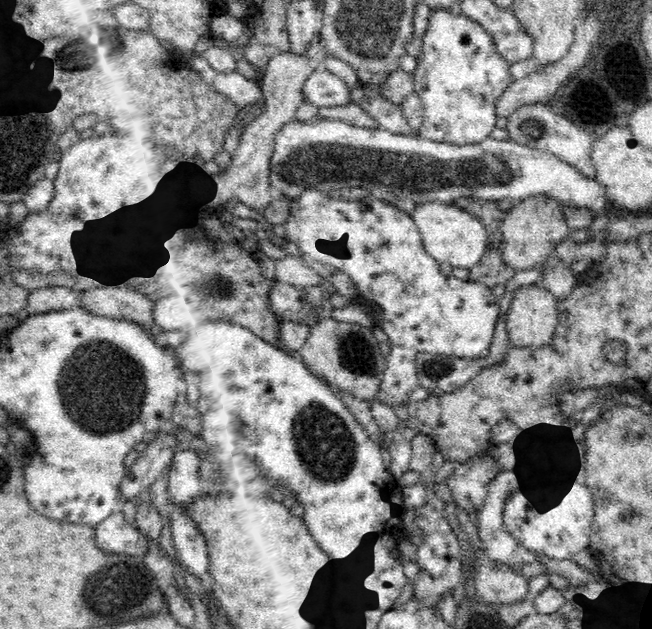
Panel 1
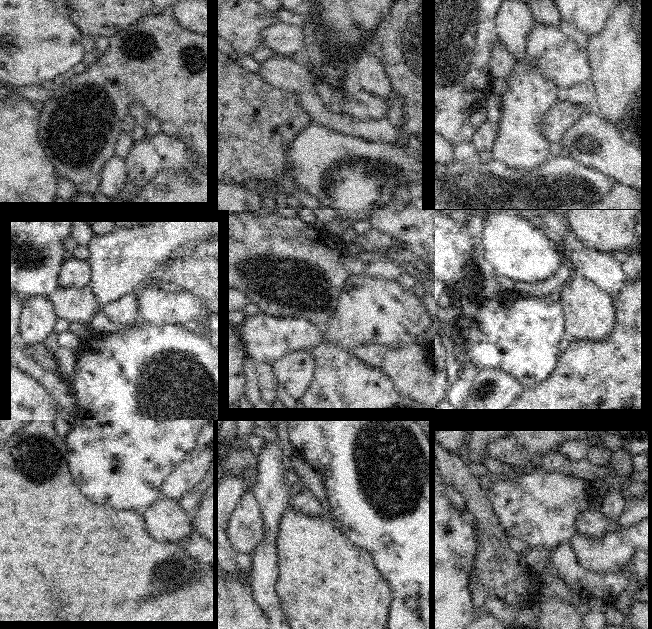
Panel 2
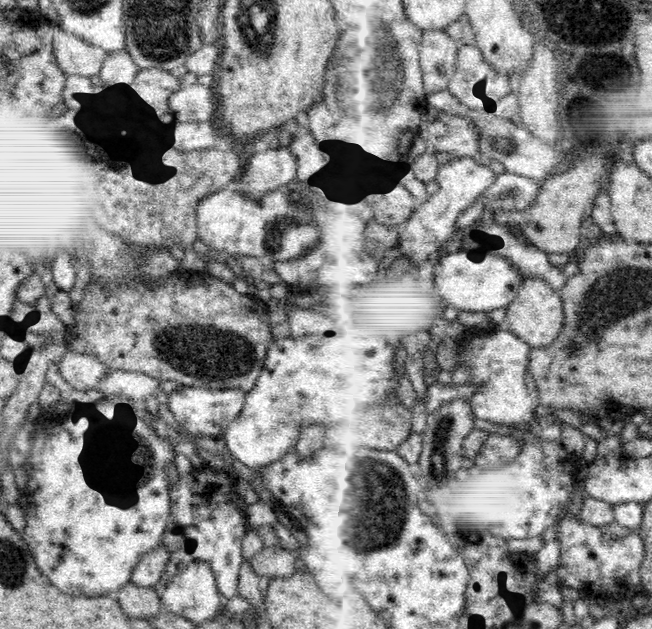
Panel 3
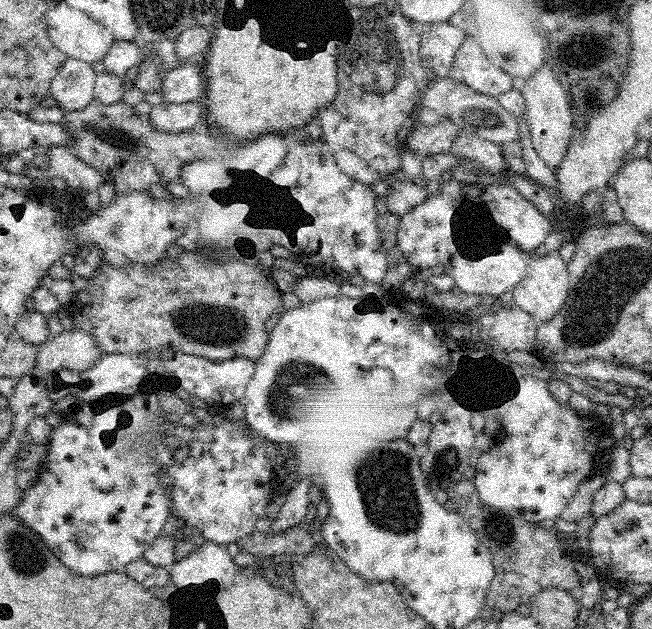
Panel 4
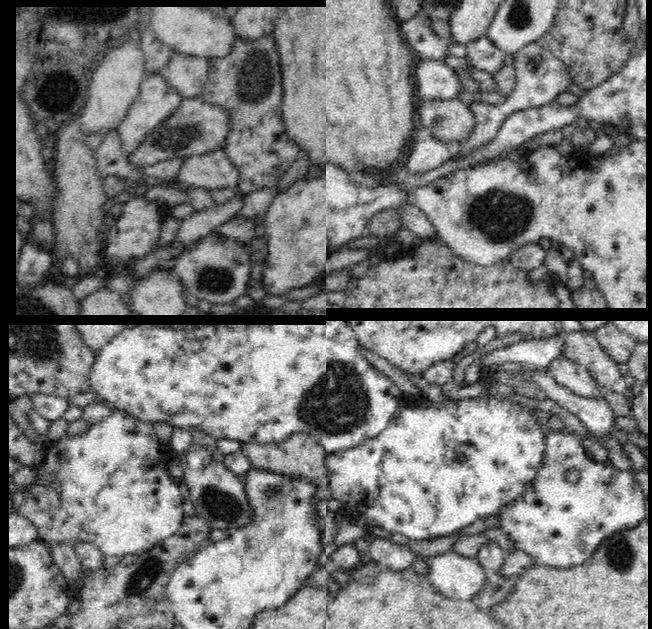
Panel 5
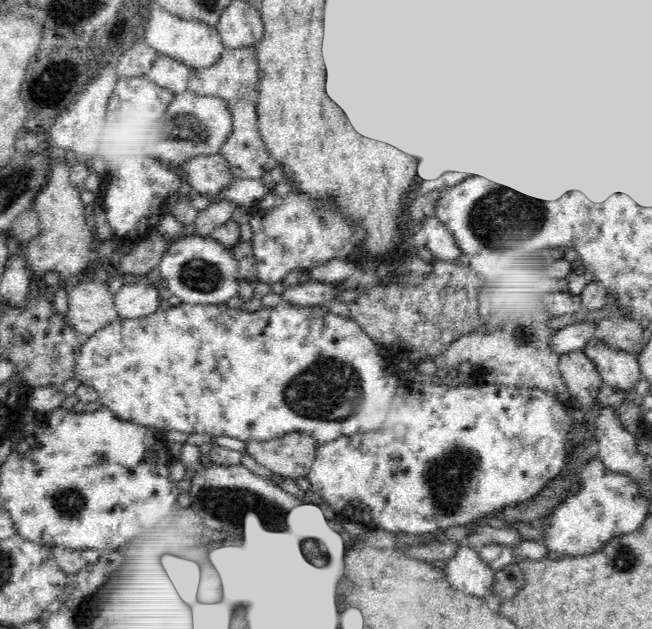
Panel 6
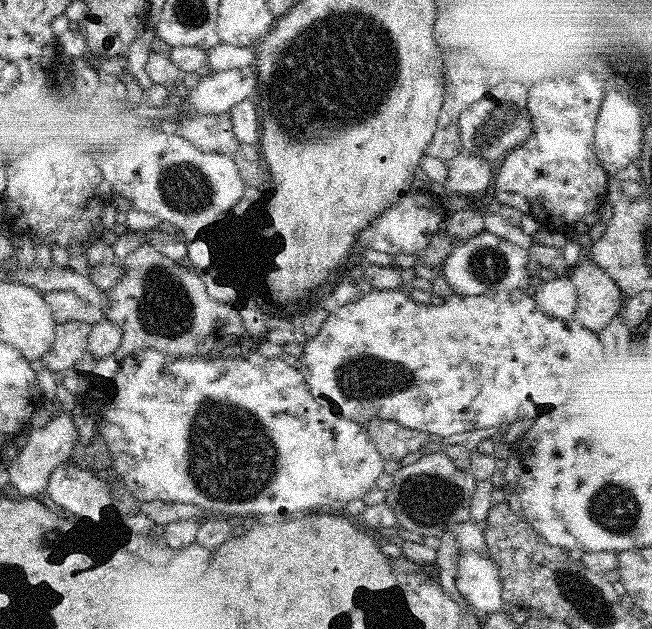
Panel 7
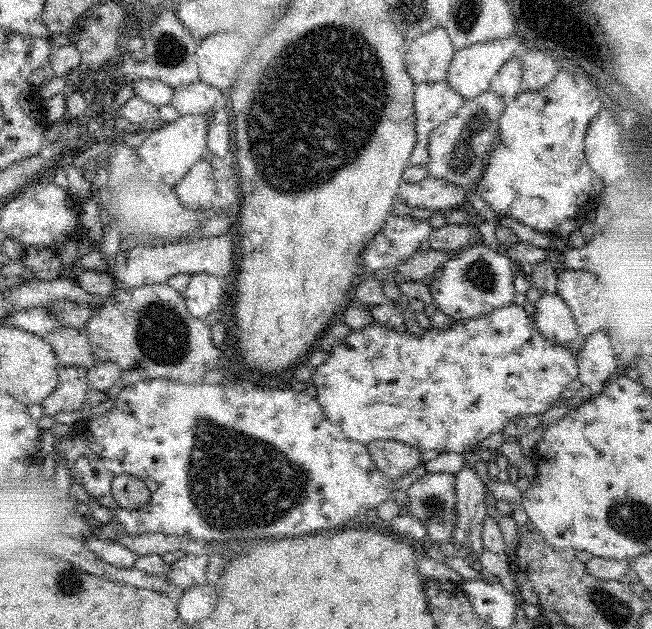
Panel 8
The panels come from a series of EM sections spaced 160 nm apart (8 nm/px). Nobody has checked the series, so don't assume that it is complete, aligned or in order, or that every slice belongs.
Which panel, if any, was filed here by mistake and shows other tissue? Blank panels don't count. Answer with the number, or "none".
none

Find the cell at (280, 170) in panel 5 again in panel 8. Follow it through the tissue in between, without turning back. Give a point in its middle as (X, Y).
(435, 104)

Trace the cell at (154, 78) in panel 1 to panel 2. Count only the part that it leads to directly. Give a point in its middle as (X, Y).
(236, 127)

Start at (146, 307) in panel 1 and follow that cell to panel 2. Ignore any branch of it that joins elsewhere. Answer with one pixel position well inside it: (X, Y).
(180, 307)

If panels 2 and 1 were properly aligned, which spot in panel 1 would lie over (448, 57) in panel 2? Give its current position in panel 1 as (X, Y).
(381, 42)

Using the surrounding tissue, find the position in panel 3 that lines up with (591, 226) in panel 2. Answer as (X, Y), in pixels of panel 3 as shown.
(537, 240)

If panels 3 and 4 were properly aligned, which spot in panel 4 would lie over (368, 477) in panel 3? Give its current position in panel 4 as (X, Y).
(382, 461)

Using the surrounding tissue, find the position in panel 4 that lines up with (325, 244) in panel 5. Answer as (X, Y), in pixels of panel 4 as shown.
(317, 231)

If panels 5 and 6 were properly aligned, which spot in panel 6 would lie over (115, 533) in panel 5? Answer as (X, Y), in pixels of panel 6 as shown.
(107, 523)

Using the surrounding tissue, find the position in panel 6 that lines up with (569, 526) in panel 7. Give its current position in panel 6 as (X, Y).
(110, 534)

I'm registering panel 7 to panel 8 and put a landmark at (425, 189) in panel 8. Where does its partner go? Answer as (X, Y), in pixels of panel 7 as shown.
(440, 175)

